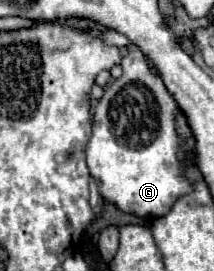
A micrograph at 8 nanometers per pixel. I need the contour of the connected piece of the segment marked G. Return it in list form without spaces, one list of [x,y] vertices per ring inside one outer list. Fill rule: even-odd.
[[[132,48],[122,58],[122,76],[104,88],[104,96],[100,98],[94,122],[92,122],[92,136],[86,144],[86,164],[90,170],[90,176],[98,184],[100,196],[120,208],[122,212],[132,212],[138,216],[152,216],[160,218],[170,212],[172,204],[194,190],[192,182],[184,176],[182,166],[190,164],[192,160],[178,160],[178,148],[182,144],[182,138],[176,132],[176,116],[178,108],[174,98],[168,94],[162,80],[150,72],[150,66],[144,58],[144,54],[136,48]],[[110,114],[124,114],[124,124],[110,124]]]

